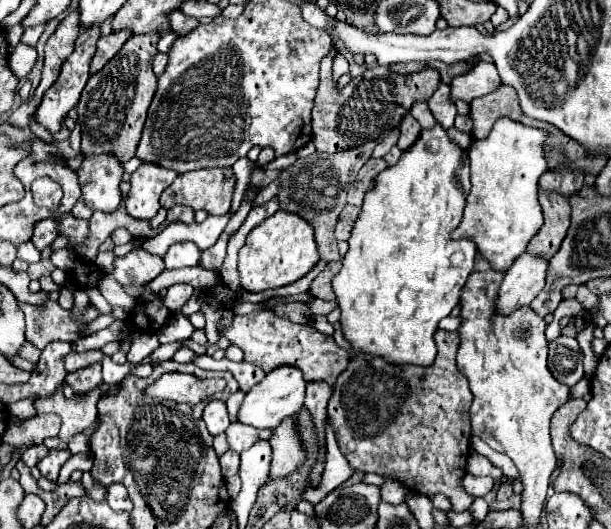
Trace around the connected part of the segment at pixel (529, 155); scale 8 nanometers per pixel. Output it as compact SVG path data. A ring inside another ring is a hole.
M501 117L493 125L491 133L485 139L475 139L469 147L471 159L471 191L467 195L467 207L461 223L453 229L453 239L469 237L477 243L479 253L489 259L491 267L497 271L507 271L511 263L527 249L531 237L543 225L543 213L539 203L539 179L547 171L545 157L545 137L549 137L543 129L535 129L529 125L521 125L511 117Z

